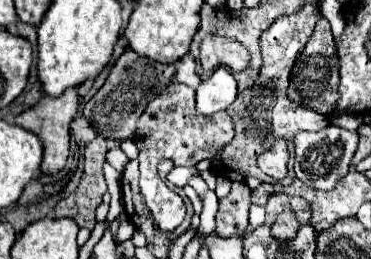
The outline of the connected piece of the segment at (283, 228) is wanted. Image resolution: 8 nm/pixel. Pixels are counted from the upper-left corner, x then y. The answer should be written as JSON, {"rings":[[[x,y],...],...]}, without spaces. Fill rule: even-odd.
{"rings":[[[283,211],[279,214],[275,223],[272,225],[272,235],[281,241],[281,239],[291,239],[297,233],[300,223],[298,222],[295,214],[291,211]]]}

